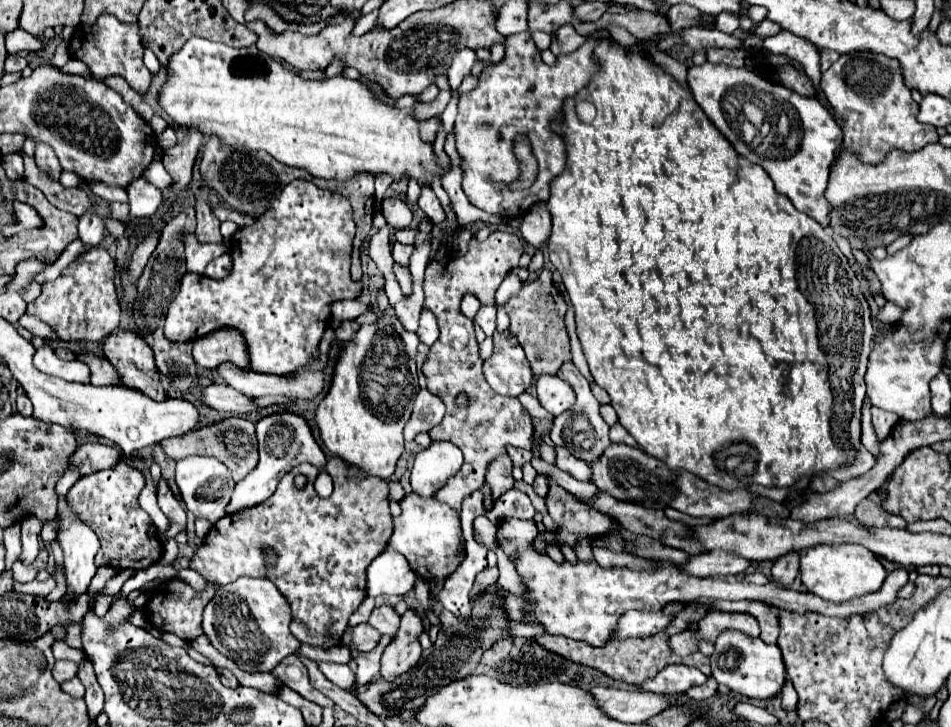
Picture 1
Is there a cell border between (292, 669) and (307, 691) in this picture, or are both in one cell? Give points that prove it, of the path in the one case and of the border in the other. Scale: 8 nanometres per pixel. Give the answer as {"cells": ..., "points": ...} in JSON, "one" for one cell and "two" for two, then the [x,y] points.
{"cells":"one","points":[[295,682]]}

